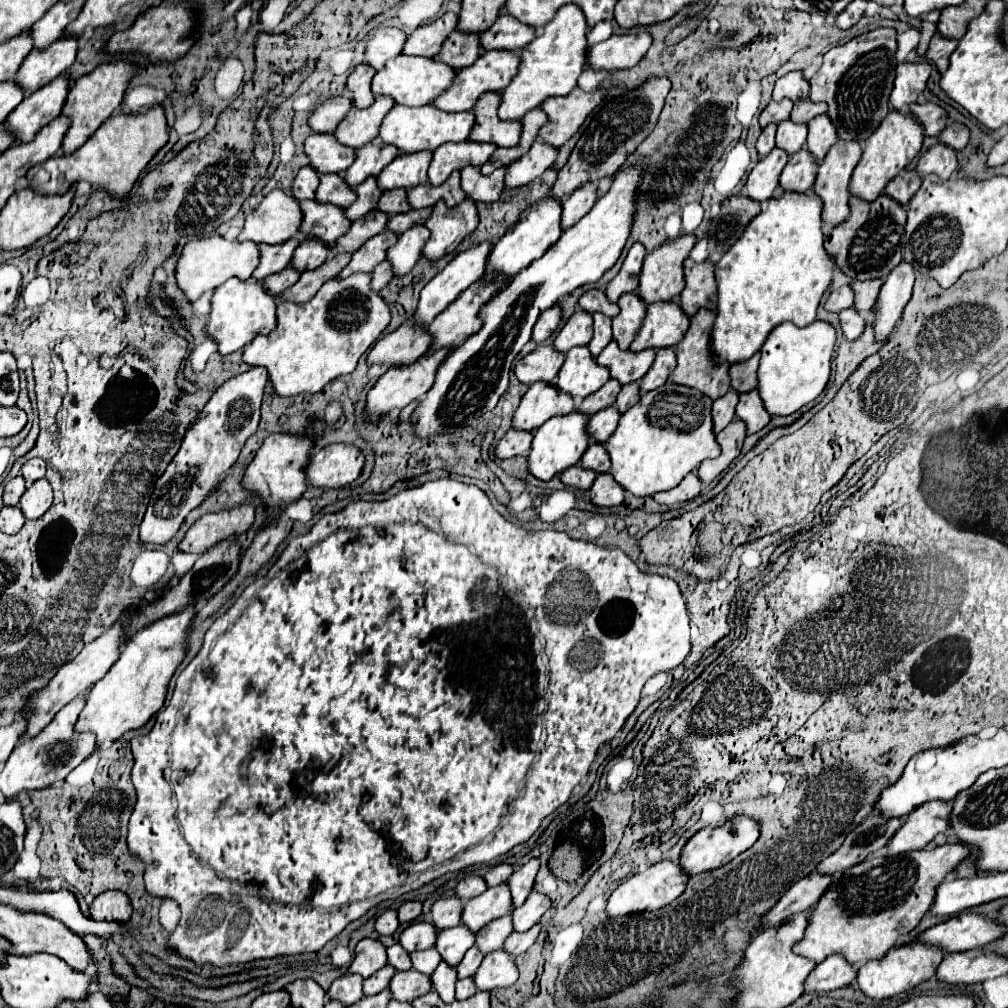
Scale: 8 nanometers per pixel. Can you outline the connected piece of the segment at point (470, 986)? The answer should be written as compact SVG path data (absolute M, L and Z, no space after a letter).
M468 977L468 979L460 979L460 981L456 983L456 999L458 999L458 1001L468 999L468 997L472 997L474 993L476 993L476 985L474 985L472 977Z

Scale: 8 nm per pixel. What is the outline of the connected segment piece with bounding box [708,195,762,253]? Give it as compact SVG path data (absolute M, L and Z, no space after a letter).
M744 195L730 197L722 203L722 211L718 219L710 223L712 231L708 231L708 251L726 253L744 233L752 217L762 211L762 203L750 201Z

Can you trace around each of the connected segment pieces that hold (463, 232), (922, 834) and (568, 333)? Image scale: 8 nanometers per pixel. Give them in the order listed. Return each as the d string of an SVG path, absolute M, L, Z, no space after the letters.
M466 199L454 209L448 209L444 201L440 201L432 207L432 213L424 225L430 229L430 239L422 249L422 257L438 261L444 255L452 253L460 245L460 241L470 235L472 229L476 229L476 203L472 203L472 199Z
M930 801L920 805L914 813L906 815L904 825L886 845L886 855L924 849L928 843L934 841L936 835L944 835L948 831L950 813L952 813L952 801L950 803Z
M578 309L562 327L562 331L556 335L554 347L560 353L568 353L572 347L588 345L590 339L592 339L592 315Z

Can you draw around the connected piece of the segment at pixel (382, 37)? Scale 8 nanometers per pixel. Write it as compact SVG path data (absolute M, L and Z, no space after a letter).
M394 27L376 29L374 35L366 43L364 63L380 71L388 59L400 55L404 41L406 41L406 35L400 29L394 29Z

